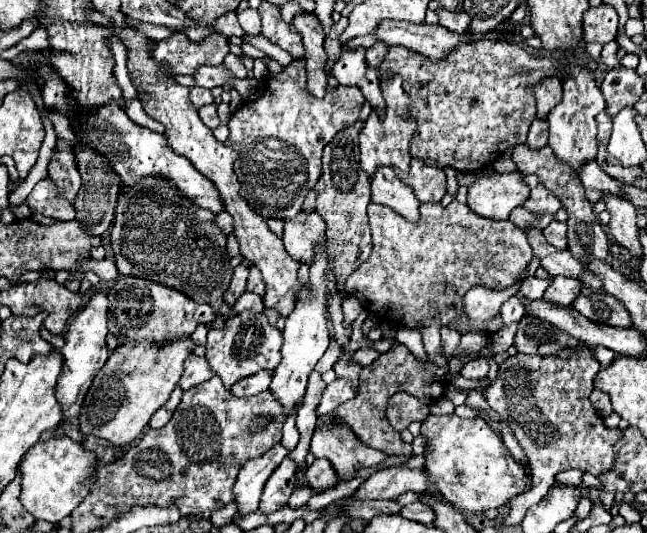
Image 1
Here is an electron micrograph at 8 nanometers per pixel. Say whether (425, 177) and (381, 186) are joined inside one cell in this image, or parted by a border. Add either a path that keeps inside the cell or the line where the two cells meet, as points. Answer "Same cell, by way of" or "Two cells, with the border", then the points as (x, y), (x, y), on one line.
Two cells, with the border (393, 169), (400, 180), (412, 188), (412, 193), (422, 203)

